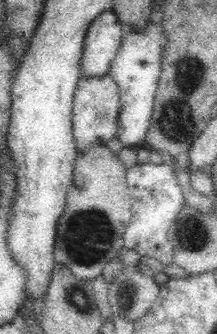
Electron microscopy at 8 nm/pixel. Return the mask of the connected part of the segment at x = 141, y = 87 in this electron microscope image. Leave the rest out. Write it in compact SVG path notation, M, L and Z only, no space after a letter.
M161 23L150 25L143 32L135 32L123 27L123 40L116 59L112 62L109 75L114 79L120 95L120 112L116 138L123 147L140 148L146 142L154 108L154 95L157 89L158 75L161 74L161 53L165 36Z

